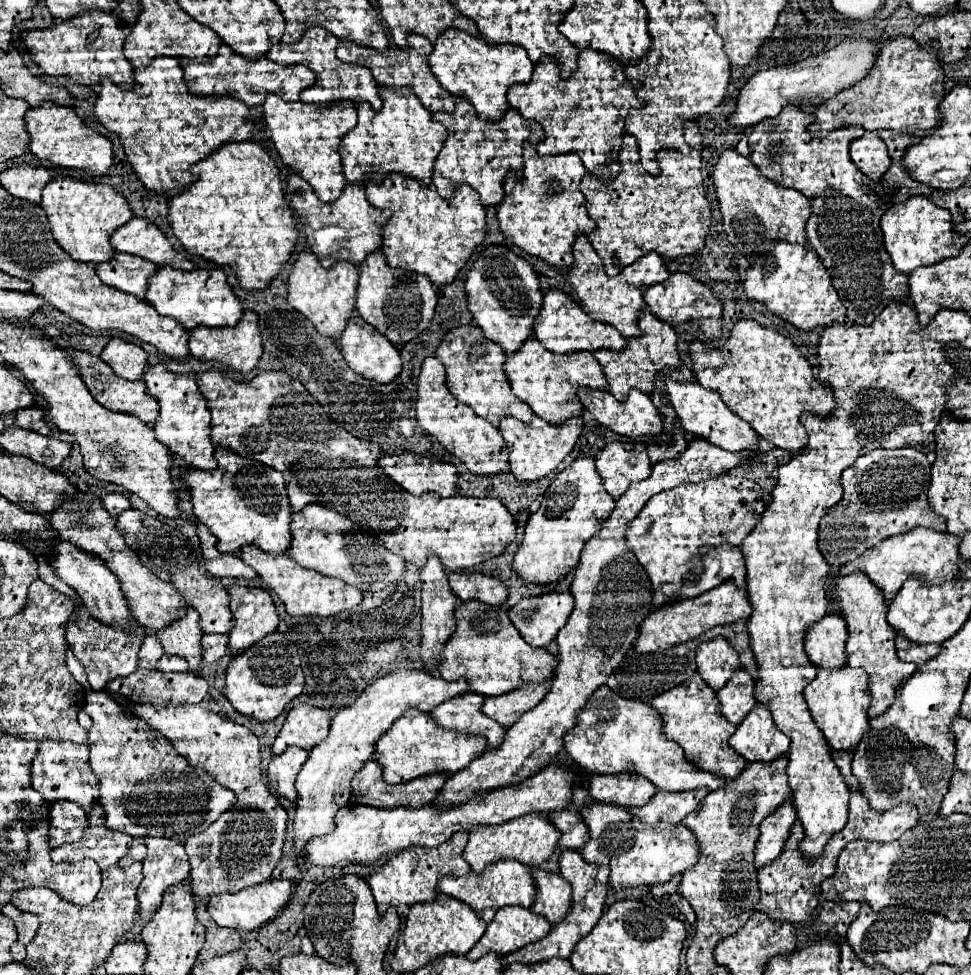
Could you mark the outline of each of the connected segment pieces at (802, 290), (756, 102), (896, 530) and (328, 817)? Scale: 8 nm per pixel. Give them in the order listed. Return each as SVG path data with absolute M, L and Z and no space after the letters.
M774 240L772 250L766 252L760 262L748 268L744 290L748 298L764 302L768 310L802 330L812 330L816 326L828 326L846 320L846 308L842 306L842 300L832 286L828 270L822 266L818 254L802 244Z
M850 40L850 42L840 42L836 48L810 56L798 64L786 64L786 66L774 66L762 72L756 72L740 90L736 110L728 118L732 128L746 128L762 122L764 118L774 118L780 114L782 106L794 104L802 108L816 106L832 94L838 94L850 84L856 84L860 78L866 76L866 72L874 64L874 56L878 52L878 42L874 40Z
M882 448L882 450L872 450L866 456L858 458L858 462L842 474L842 488L844 488L842 500L836 506L832 506L820 522L818 544L820 544L820 550L822 550L824 558L828 560L828 564L842 566L850 560L856 560L868 548L876 546L878 542L886 540L888 536L910 532L916 526L934 528L938 532L944 532L946 530L944 518L934 514L928 506L928 500L924 494L926 492L924 488L928 488L928 484L930 484L930 462L928 462L926 454L922 454L916 448L900 448L900 450L884 450Z
M400 668L372 682L352 706L338 712L332 718L328 738L310 750L310 756L296 778L298 798L296 798L296 814L292 820L296 854L304 856L302 850L312 838L334 830L336 812L350 802L350 792L352 792L350 782L354 774L372 756L376 740L394 724L396 718L400 718L400 714L404 714L408 706L420 708L422 712L432 712L442 702L466 692L470 692L468 682L462 682L462 680L448 682L440 676L428 674L426 670Z

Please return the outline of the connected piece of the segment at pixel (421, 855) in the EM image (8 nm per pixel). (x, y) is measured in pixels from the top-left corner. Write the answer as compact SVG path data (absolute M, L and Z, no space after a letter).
M460 830L452 834L452 838L438 848L424 848L424 846L412 846L408 850L402 850L400 854L388 858L382 866L378 866L370 878L368 886L372 888L372 894L376 898L378 912L384 914L388 906L402 906L402 904L422 904L422 902L432 902L436 898L436 882L444 874L452 876L464 876L470 872L470 864L464 860L462 850L466 846L468 832Z

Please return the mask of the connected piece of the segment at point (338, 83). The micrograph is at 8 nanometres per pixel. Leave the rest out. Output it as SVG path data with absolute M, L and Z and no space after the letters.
M308 26L306 34L294 44L284 44L276 42L268 50L268 58L284 64L304 64L316 74L314 86L306 88L300 92L302 102L314 102L314 104L328 104L336 100L352 100L354 104L358 102L368 102L374 110L380 110L380 96L376 90L376 80L372 78L372 72L366 70L366 66L360 64L350 64L342 62L336 58L336 36L330 36L322 26Z

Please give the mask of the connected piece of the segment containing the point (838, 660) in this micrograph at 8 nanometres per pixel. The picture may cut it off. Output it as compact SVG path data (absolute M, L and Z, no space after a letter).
M826 614L820 622L812 624L804 636L808 658L818 668L840 668L846 664L844 644L848 638L846 620L840 614Z

